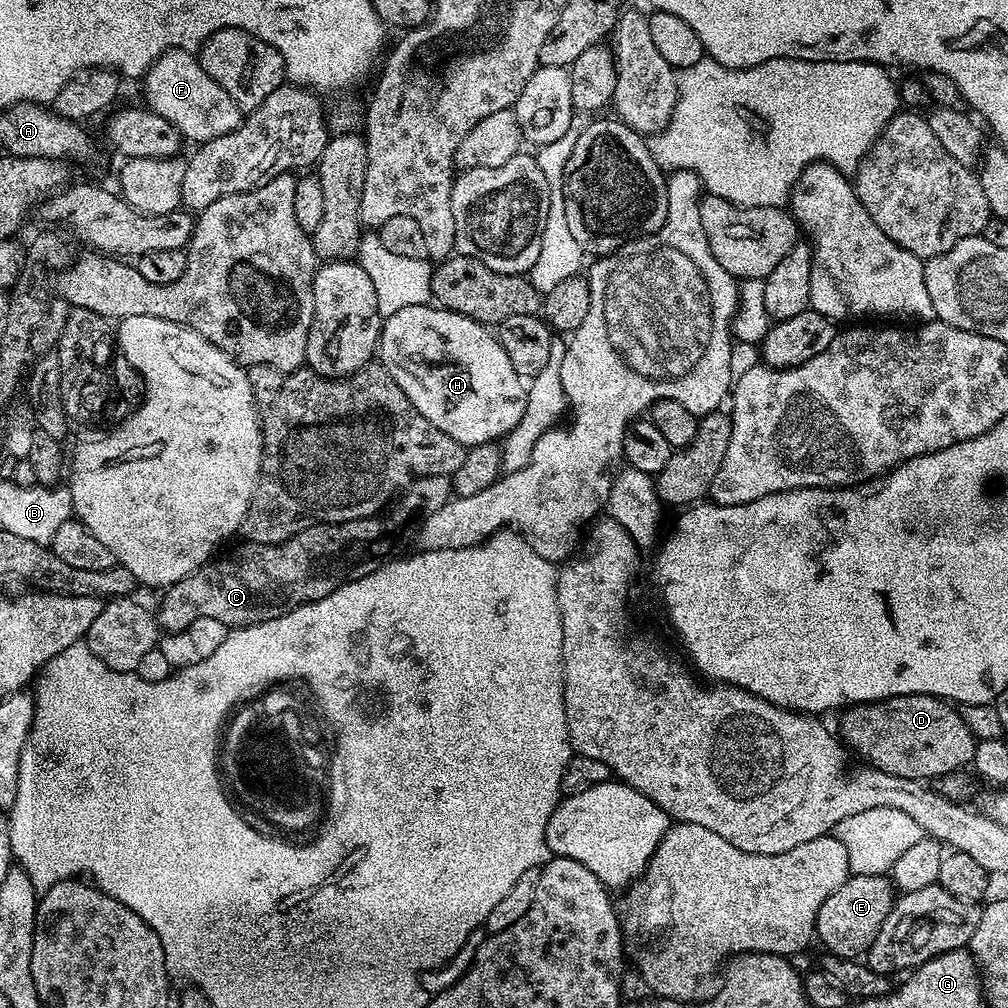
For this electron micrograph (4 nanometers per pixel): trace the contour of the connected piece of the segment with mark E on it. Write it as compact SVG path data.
M849 875L848 880L842 882L826 902L822 902L822 910L818 910L815 939L824 943L823 951L840 960L863 957L874 942L882 922L886 922L886 914L890 914L894 903L892 892L894 885L887 875Z

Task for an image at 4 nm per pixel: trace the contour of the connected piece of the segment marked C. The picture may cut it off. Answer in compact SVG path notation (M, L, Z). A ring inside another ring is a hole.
M417 476L412 481L412 485L404 489L399 499L391 505L390 511L383 518L351 520L341 524L315 524L294 534L281 544L241 543L242 546L237 550L236 556L228 556L225 560L213 559L203 564L197 572L191 572L186 578L163 589L164 597L160 600L160 612L158 611L159 627L165 633L184 634L187 633L190 622L194 622L194 618L218 618L218 622L222 622L229 630L245 628L254 626L258 622L270 622L270 618L285 616L287 612L303 604L318 602L326 598L326 594L334 594L334 590L338 590L343 584L349 584L358 578L366 578L366 574L374 574L384 567L389 557L399 557L403 553L400 551L407 544L413 543L418 517L434 514L434 510L446 506L446 502L452 499L453 495L449 477Z

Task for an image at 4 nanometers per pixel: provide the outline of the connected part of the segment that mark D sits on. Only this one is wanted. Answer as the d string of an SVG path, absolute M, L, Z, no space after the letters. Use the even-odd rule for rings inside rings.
M900 695L875 700L866 704L851 705L841 713L841 741L864 760L869 767L894 777L929 781L944 778L966 768L973 758L977 741L959 711L949 702L932 695Z

